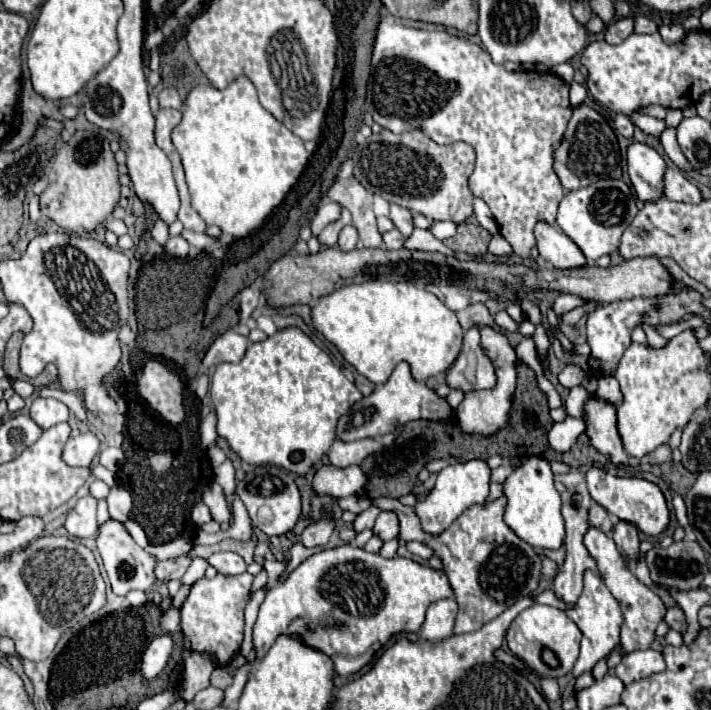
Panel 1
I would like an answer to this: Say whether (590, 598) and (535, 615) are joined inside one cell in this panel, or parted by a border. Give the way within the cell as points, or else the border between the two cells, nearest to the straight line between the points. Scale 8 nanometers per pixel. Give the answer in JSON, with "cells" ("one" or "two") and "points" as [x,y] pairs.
{"cells":"two","points":[[537,604],[545,604],[545,606],[553,606],[553,608],[563,610],[582,631],[580,653],[571,674]]}

